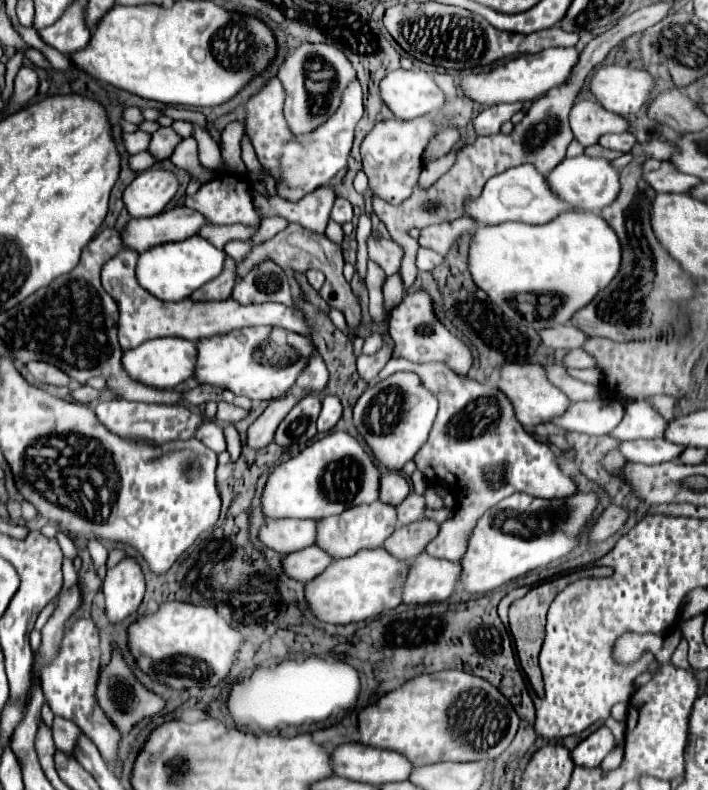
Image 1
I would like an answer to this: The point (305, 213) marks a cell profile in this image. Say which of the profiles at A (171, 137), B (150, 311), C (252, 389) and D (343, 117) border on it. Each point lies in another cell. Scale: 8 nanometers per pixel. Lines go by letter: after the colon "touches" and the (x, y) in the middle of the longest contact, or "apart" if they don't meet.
A: apart
B: apart
C: apart
D: touches (303, 196)

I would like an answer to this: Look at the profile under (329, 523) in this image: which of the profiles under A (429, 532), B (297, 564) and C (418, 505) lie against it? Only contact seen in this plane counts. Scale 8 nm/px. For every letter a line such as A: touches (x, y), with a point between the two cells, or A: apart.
A: touches (389, 536)
B: touches (325, 551)
C: touches (396, 516)

